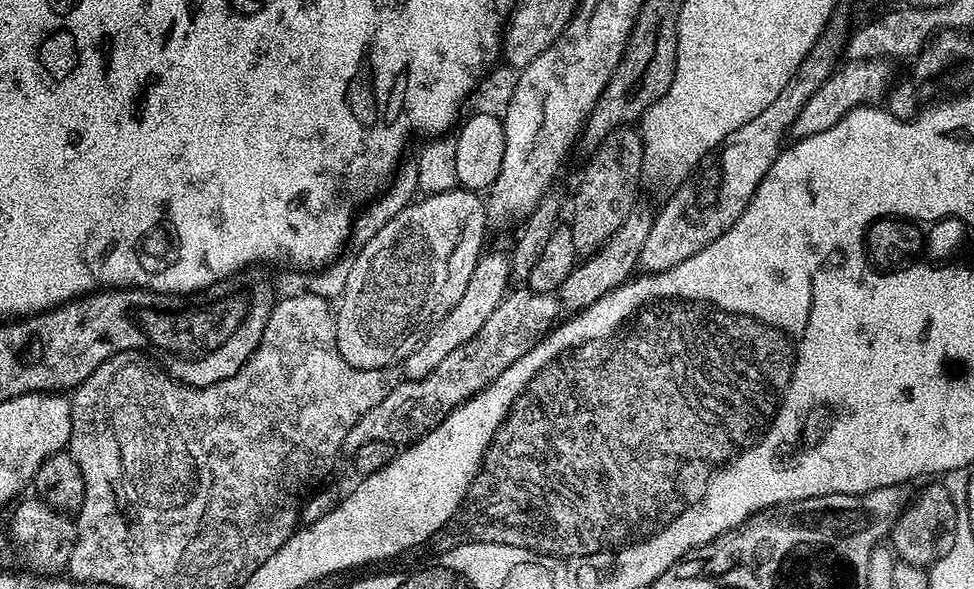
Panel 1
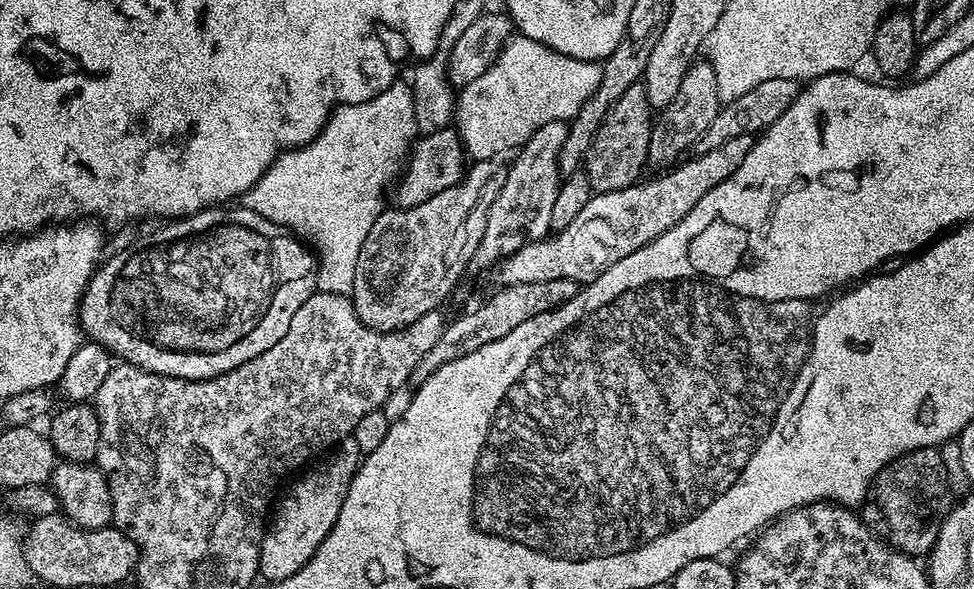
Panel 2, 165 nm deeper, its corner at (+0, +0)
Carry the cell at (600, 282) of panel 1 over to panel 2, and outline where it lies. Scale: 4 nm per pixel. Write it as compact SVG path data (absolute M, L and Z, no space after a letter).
M697 60L686 72L677 97L659 111L651 130L648 162L664 168L673 165L683 157L682 152L691 150L700 141L701 136L708 130L712 120L721 110L722 101L717 86L717 75L712 65L706 60Z

